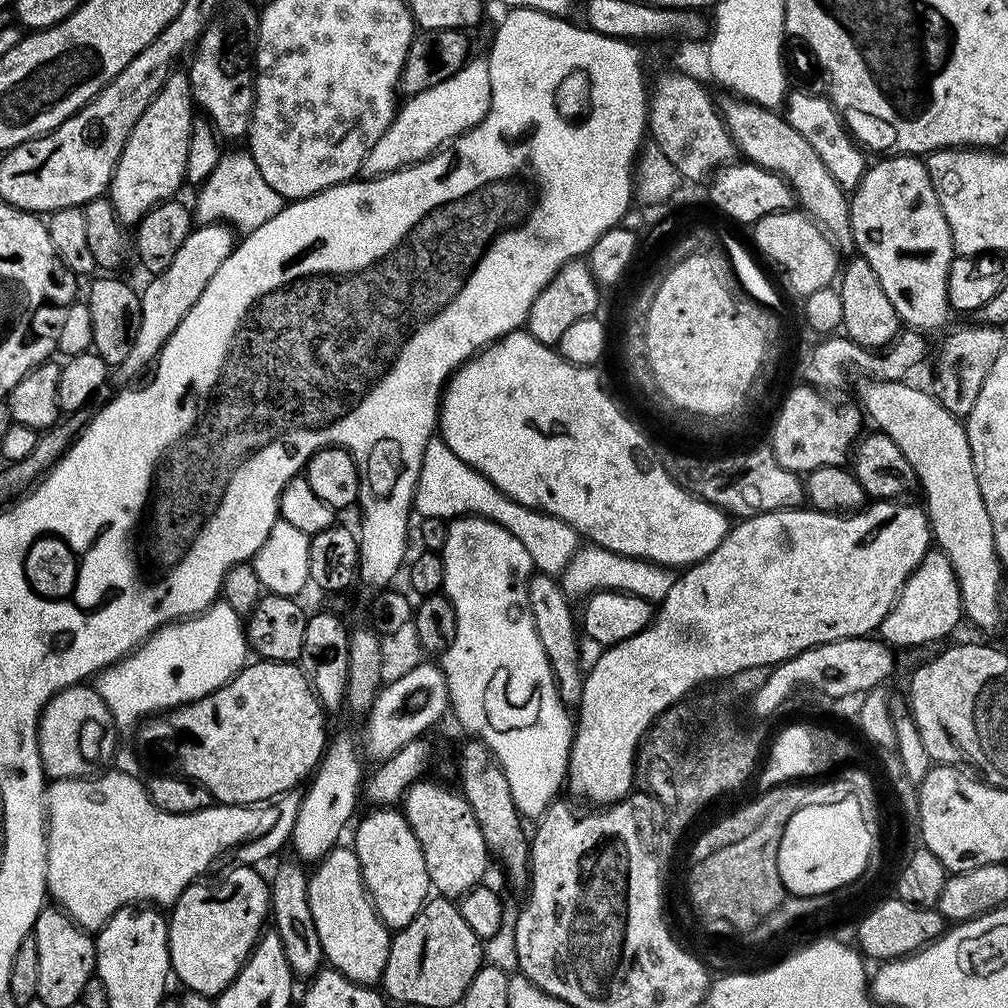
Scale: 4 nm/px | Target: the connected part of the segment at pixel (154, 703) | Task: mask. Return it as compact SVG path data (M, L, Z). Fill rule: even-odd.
M217 598L205 612L199 616L190 616L187 620L176 620L173 624L163 624L154 635L149 636L140 647L130 655L111 664L95 677L96 692L106 702L112 720L117 729L135 729L150 716L163 714L169 708L181 708L195 700L201 700L206 694L218 690L223 684L229 684L244 665L249 663L250 647L245 635L245 621L236 613L237 606L224 598Z

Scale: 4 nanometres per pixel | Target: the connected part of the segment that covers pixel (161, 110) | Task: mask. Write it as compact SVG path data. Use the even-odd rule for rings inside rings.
M174 70L166 78L162 90L146 106L146 114L134 122L130 138L122 150L112 175L107 197L125 226L136 226L144 215L164 201L171 201L180 183L185 183L187 150L194 117L194 101L187 71Z

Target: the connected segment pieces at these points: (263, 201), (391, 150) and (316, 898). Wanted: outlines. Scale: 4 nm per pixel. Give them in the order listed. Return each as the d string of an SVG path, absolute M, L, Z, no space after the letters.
M246 150L225 151L214 170L199 185L197 192L200 193L196 196L194 216L201 225L227 224L240 234L253 232L258 230L258 226L262 226L262 222L270 222L270 218L281 212L286 203L278 190L274 190L274 186L270 186L270 182L262 178L258 162L254 162L254 158Z
M469 59L458 70L458 74L446 78L446 82L438 82L438 86L430 86L430 90L422 90L422 94L417 96L409 96L399 105L386 134L382 134L382 138L378 138L378 142L374 142L366 154L359 175L364 178L384 176L388 172L396 172L410 164L427 160L449 140L482 122L489 106L490 74L487 59Z
M351 847L331 848L313 868L316 869L313 870L312 877L306 881L306 887L310 898L310 914L314 917L314 926L318 930L318 942L322 942L327 967L350 978L355 984L379 985L384 978L386 958L390 958L393 933L382 922L376 907L372 904L372 899L368 897L355 851Z

